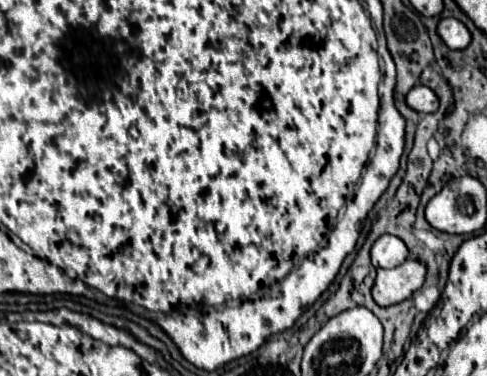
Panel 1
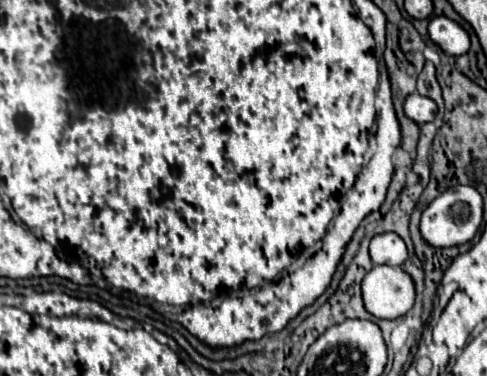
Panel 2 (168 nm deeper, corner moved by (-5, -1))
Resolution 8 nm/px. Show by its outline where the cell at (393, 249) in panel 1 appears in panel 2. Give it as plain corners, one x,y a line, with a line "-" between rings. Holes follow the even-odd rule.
394,232
378,234
370,240
370,258
374,264
388,264
388,266
402,266
408,258
406,244

